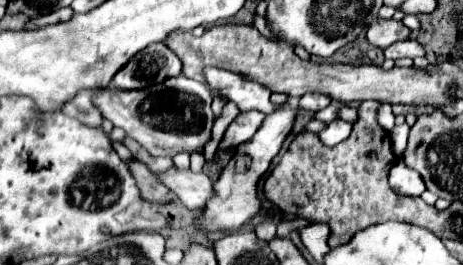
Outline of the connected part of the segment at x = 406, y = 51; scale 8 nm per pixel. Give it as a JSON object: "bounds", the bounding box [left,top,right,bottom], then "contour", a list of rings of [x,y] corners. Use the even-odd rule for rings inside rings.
{"bounds":[385,40,425,60],"contour":[[[407,40],[407,42],[395,42],[393,46],[385,48],[385,58],[397,60],[397,58],[417,58],[425,56],[423,46],[417,40]]]}

